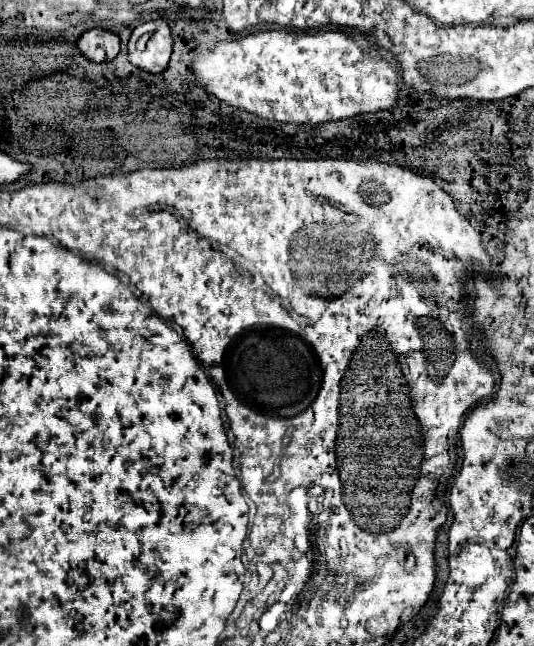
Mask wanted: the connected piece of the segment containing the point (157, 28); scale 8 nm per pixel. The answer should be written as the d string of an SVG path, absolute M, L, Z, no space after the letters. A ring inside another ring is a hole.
M164 19L134 27L128 43L128 59L144 71L160 73L166 69L172 53L172 33Z

